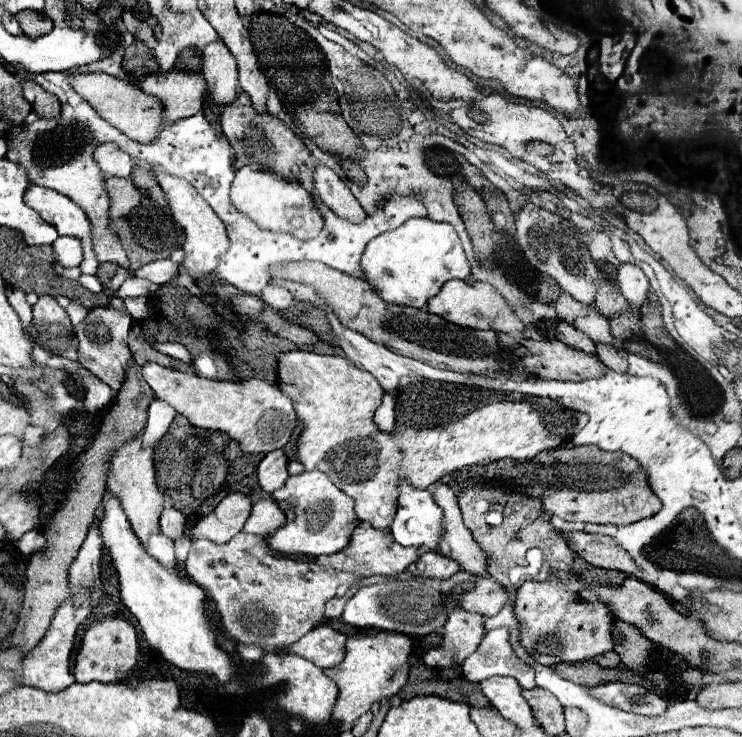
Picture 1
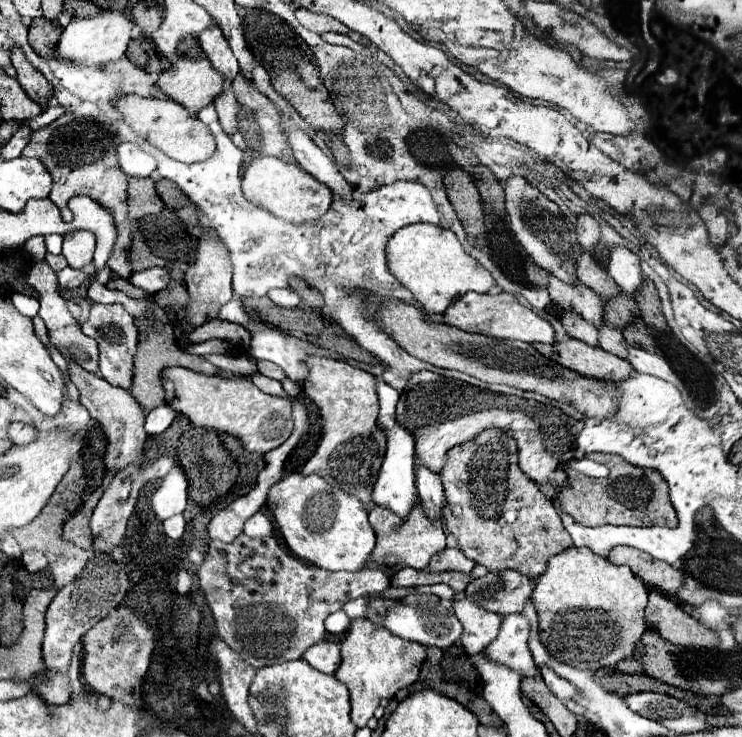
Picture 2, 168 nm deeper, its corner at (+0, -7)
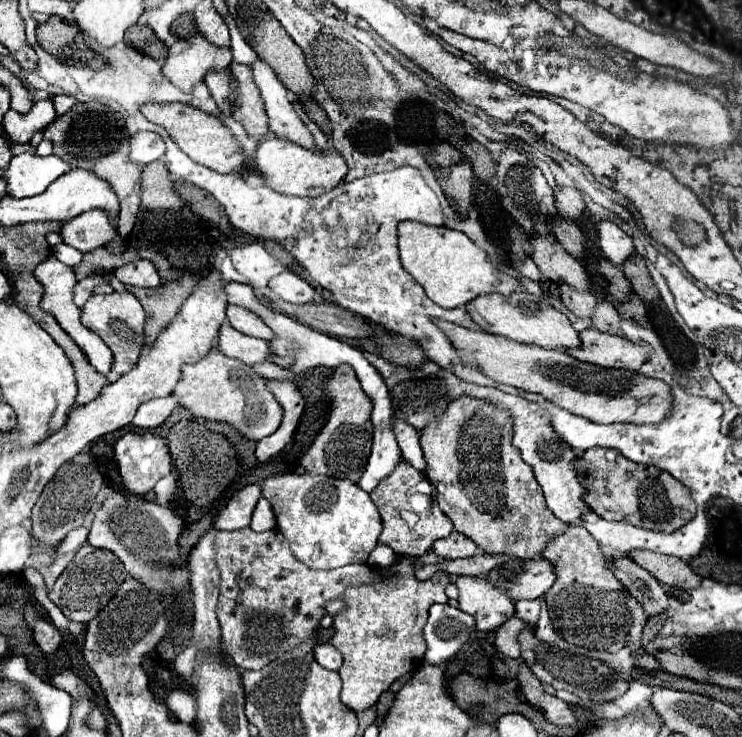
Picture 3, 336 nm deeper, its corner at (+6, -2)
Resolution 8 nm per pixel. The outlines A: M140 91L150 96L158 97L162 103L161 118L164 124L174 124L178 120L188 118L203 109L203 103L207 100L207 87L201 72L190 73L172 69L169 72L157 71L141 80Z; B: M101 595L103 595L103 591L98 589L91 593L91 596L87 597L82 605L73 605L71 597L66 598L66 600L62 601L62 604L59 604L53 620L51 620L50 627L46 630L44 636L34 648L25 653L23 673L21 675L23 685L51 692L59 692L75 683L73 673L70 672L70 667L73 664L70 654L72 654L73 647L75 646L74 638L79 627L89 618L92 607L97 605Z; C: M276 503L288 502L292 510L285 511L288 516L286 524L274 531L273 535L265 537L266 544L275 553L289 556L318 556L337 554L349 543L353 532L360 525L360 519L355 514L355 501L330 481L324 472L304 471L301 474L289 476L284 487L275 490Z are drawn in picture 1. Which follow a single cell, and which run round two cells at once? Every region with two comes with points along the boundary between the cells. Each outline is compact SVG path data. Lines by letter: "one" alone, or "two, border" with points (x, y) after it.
A: one
B: one
C: one

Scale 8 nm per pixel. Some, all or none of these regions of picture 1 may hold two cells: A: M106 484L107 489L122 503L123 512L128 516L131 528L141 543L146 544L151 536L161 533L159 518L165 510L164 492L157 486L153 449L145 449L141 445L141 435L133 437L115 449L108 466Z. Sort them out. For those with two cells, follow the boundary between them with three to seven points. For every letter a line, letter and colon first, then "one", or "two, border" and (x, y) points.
A: one

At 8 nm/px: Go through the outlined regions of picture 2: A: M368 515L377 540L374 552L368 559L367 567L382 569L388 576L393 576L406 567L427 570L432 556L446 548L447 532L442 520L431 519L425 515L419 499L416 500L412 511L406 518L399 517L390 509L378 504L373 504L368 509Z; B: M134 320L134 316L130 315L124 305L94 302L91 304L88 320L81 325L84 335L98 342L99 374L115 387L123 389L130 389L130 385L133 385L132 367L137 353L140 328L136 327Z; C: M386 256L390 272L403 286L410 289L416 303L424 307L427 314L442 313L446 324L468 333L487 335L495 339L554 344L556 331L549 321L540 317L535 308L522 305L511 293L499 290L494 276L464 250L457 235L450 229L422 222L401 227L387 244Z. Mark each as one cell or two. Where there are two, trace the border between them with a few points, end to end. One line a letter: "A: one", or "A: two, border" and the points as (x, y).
A: one
B: one
C: two, border (497, 289), (495, 288), (487, 292), (466, 292), (443, 314)

